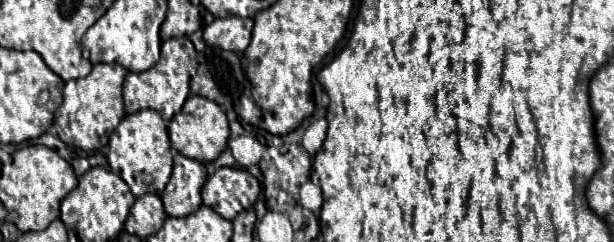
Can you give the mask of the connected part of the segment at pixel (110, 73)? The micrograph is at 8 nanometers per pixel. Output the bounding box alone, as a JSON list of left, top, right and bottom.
[55,64,127,150]

